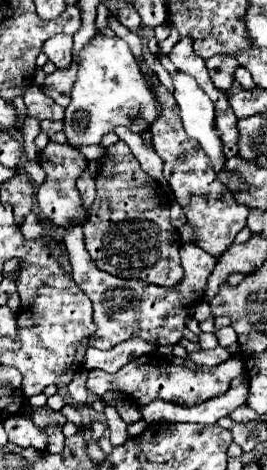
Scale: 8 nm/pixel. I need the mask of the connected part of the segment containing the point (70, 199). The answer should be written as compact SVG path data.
M49 143L39 153L39 163L47 173L47 181L37 191L37 203L43 211L43 215L63 229L65 229L65 225L73 225L73 221L77 221L77 225L83 225L89 219L89 213L81 205L81 197L79 197L79 191L75 187L75 181L83 173L83 169L87 169L87 159L81 155L81 151L73 149L67 143L65 145Z

